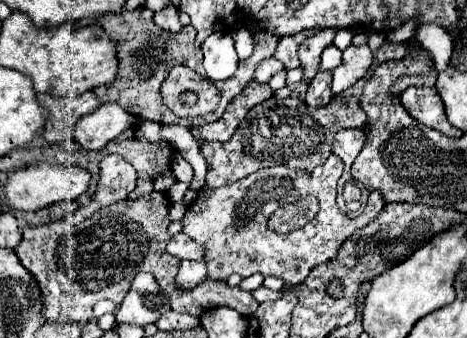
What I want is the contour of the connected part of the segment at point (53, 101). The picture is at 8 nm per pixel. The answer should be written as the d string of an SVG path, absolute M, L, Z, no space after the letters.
M87 91L77 97L55 97L43 93L37 99L51 111L51 119L47 119L43 129L43 137L49 143L61 143L73 137L73 129L79 117L99 107L99 97L93 91Z

